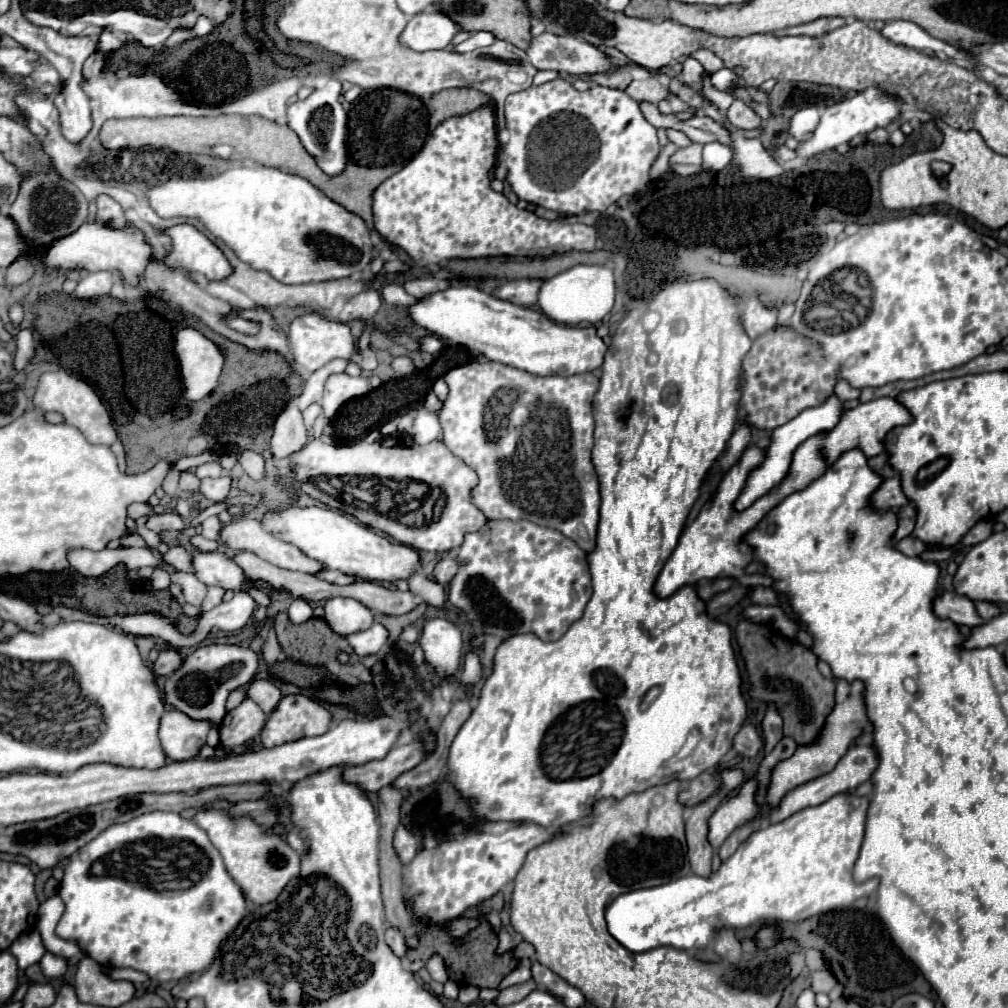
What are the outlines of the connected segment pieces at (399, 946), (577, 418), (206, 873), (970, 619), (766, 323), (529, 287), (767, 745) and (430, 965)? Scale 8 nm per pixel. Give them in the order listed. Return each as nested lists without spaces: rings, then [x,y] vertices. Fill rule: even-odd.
[[[392,927],[386,929],[386,943],[400,959],[406,955],[406,943],[404,943],[404,937],[398,929],[392,929]]]
[[[483,358],[450,369],[444,375],[450,393],[438,411],[444,445],[478,473],[478,485],[470,491],[472,503],[488,519],[528,519],[536,525],[558,529],[568,539],[576,541],[580,549],[592,553],[596,547],[598,527],[598,479],[594,477],[592,445],[594,419],[592,399],[598,391],[598,379],[592,373],[578,373],[570,377],[538,377],[526,371],[506,367]],[[486,435],[500,435],[492,441]],[[590,473],[594,479],[586,479]]]
[[[166,811],[144,813],[142,817],[134,817],[134,821],[112,825],[110,829],[102,831],[94,841],[90,841],[82,849],[78,849],[78,853],[74,853],[70,857],[68,865],[64,867],[64,881],[60,881],[58,895],[62,897],[62,901],[66,905],[64,915],[62,915],[62,919],[60,919],[58,927],[56,927],[58,937],[68,939],[68,941],[76,941],[78,947],[88,957],[92,957],[96,963],[100,963],[104,967],[132,967],[132,969],[142,971],[150,979],[160,981],[160,983],[180,981],[186,975],[206,971],[216,958],[226,935],[236,929],[236,925],[242,921],[242,917],[246,913],[246,899],[244,899],[242,891],[238,889],[238,885],[234,883],[234,879],[228,875],[228,871],[224,867],[224,861],[222,861],[222,855],[218,853],[218,849],[214,849],[214,845],[210,843],[206,831],[198,829],[198,825],[194,821],[184,819],[178,813],[166,813]]]
[[[946,591],[942,597],[934,601],[934,611],[942,619],[952,619],[956,625],[978,627],[982,625],[982,617],[976,613],[976,603],[964,595],[956,595]]]
[[[752,297],[744,309],[744,317],[742,317],[742,323],[744,323],[744,329],[748,331],[750,339],[758,339],[762,333],[774,329],[778,325],[778,309],[768,309],[758,297]]]
[[[516,279],[516,281],[502,281],[492,295],[504,301],[510,301],[514,305],[530,307],[536,305],[538,301],[538,291],[540,291],[542,281],[540,279]]]
[[[770,705],[766,711],[766,717],[762,721],[762,733],[764,733],[764,753],[770,753],[774,745],[784,737],[782,735],[782,717],[774,709],[774,705]]]
[[[434,955],[428,963],[426,963],[426,969],[430,973],[430,977],[438,983],[446,983],[448,981],[448,973],[446,973],[446,967],[444,967],[444,961],[440,955]]]

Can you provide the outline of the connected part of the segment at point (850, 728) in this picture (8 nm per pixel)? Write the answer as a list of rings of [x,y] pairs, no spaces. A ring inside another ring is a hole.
[[[838,681],[838,689],[836,689],[836,707],[834,711],[828,715],[826,719],[826,727],[820,735],[820,739],[814,743],[814,745],[806,745],[806,747],[798,747],[796,753],[786,759],[786,761],[780,761],[774,771],[772,771],[772,783],[770,783],[770,789],[768,789],[768,805],[778,805],[780,799],[794,787],[806,783],[806,781],[812,781],[820,775],[826,775],[830,773],[836,763],[840,761],[840,757],[848,751],[850,743],[854,743],[854,739],[866,731],[870,733],[872,731],[872,725],[866,717],[866,709],[864,709],[864,701],[862,701],[862,691],[864,691],[864,685],[860,681],[854,681],[852,685],[848,685],[846,681]]]

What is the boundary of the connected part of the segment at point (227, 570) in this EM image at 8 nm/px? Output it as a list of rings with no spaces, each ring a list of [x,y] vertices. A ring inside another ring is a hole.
[[[194,553],[192,569],[202,583],[220,585],[224,589],[242,589],[248,581],[242,569],[220,553]]]

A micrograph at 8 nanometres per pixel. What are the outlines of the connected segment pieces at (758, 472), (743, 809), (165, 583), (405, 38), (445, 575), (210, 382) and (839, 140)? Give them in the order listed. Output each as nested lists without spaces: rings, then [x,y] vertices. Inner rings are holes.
[[[832,395],[832,397],[828,397],[822,405],[804,409],[798,417],[794,417],[792,421],[788,421],[786,425],[780,425],[778,429],[772,429],[772,433],[770,433],[770,443],[768,443],[768,447],[764,449],[764,459],[762,459],[762,463],[760,463],[756,469],[752,469],[752,471],[748,473],[748,479],[746,479],[746,485],[744,485],[742,493],[740,493],[740,497],[734,501],[734,509],[736,509],[736,511],[744,511],[744,509],[748,509],[756,499],[760,499],[762,495],[770,493],[772,487],[778,487],[780,481],[788,475],[788,469],[790,469],[792,455],[794,455],[796,447],[798,447],[800,443],[804,443],[808,437],[812,437],[812,435],[818,435],[818,433],[824,433],[824,431],[834,429],[836,423],[840,421],[842,413],[844,413],[844,403],[842,403],[836,395]]]
[[[748,781],[742,785],[742,791],[736,797],[724,801],[718,811],[710,817],[710,833],[708,841],[714,849],[718,849],[724,839],[742,823],[752,821],[758,815],[758,805],[754,801],[756,781]]]
[[[154,569],[154,573],[150,575],[150,585],[154,589],[168,589],[170,587],[170,575],[162,569]]]
[[[440,11],[416,13],[398,39],[408,49],[424,53],[430,49],[446,49],[458,31],[460,27]]]
[[[442,559],[442,561],[438,561],[438,565],[434,567],[432,577],[434,577],[434,581],[438,581],[440,585],[446,585],[446,583],[450,583],[450,579],[454,577],[456,569],[458,569],[458,563],[456,563],[454,559]]]
[[[182,329],[176,333],[174,347],[182,377],[184,377],[184,397],[190,401],[200,401],[218,385],[224,357],[220,349],[206,339],[196,329]]]
[[[870,87],[870,89],[862,91],[862,93],[858,93],[854,99],[848,99],[848,101],[842,101],[838,105],[826,107],[818,127],[814,129],[814,133],[806,141],[798,143],[796,155],[802,157],[802,159],[810,159],[810,157],[814,157],[818,153],[836,149],[838,145],[852,141],[856,135],[866,135],[866,133],[870,133],[870,131],[874,131],[878,127],[886,127],[898,115],[900,115],[900,101],[890,97],[888,93],[884,93],[880,89]]]

